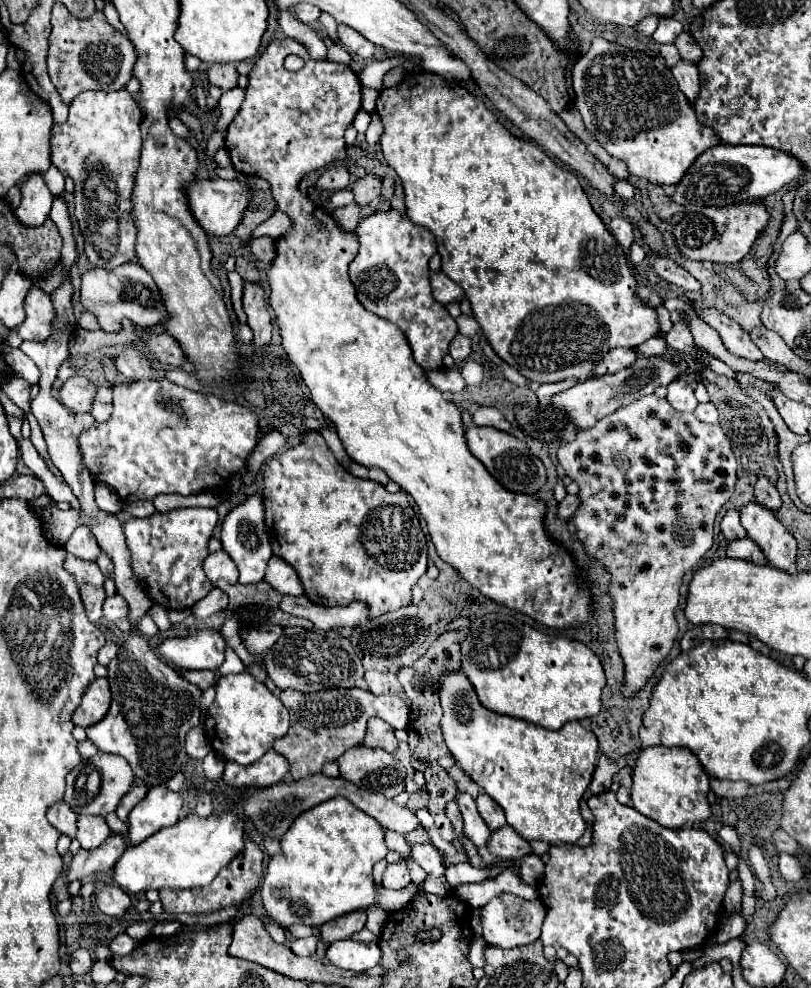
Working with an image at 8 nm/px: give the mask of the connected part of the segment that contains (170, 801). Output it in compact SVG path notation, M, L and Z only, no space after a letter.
M165 785L149 787L147 797L129 813L129 841L137 845L159 829L175 825L181 805L181 795Z

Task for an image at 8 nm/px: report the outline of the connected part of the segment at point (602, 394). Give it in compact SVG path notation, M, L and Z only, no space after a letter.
M639 357L635 365L619 371L619 373L611 373L611 375L601 375L601 377L593 377L591 381L583 381L577 383L571 389L565 389L557 395L553 395L549 399L551 407L563 409L569 417L569 423L575 425L577 429L587 429L591 425L595 425L595 421L615 413L619 407L631 405L633 401L637 401L643 395L649 395L655 391L655 387L659 385L669 385L673 379L679 377L679 373L685 371L685 361L681 363L669 363L663 357Z

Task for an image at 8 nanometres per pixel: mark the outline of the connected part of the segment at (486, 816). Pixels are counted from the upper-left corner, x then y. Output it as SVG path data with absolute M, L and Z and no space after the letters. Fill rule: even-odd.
M479 795L479 797L477 797L477 809L479 809L483 821L487 823L487 827L489 827L491 831L497 831L499 827L505 827L505 825L507 825L503 809L501 809L491 797Z

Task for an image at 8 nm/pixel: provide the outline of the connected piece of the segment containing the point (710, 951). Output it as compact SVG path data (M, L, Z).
M741 937L731 939L731 941L727 941L725 945L705 947L705 949L703 949L703 955L701 955L699 959L695 959L695 961L691 963L691 967L693 967L693 969L699 969L699 967L703 967L703 965L707 965L707 963L713 963L713 961L719 961L719 959L729 959L729 961L733 961L733 967L737 967L737 965L739 965L739 959L741 959L743 947L745 947L745 943L741 941Z

